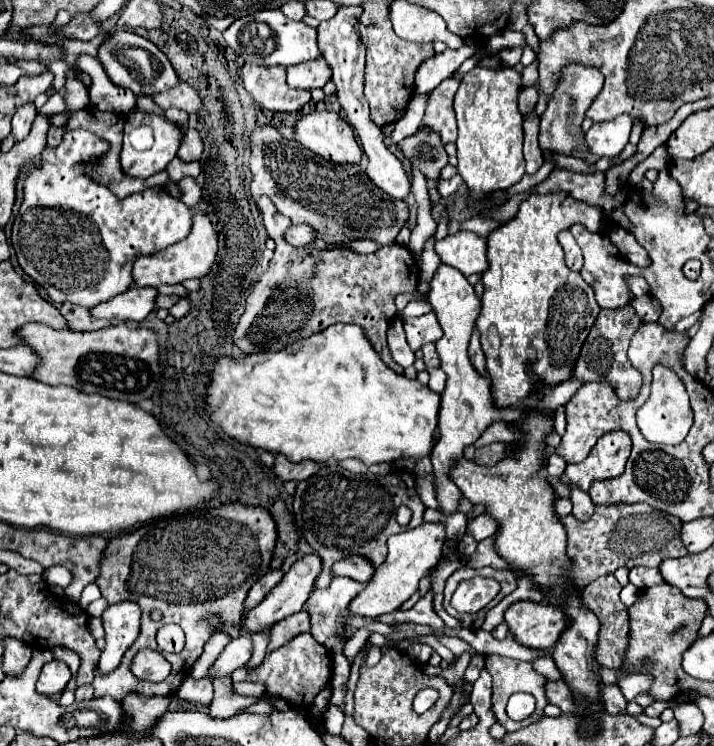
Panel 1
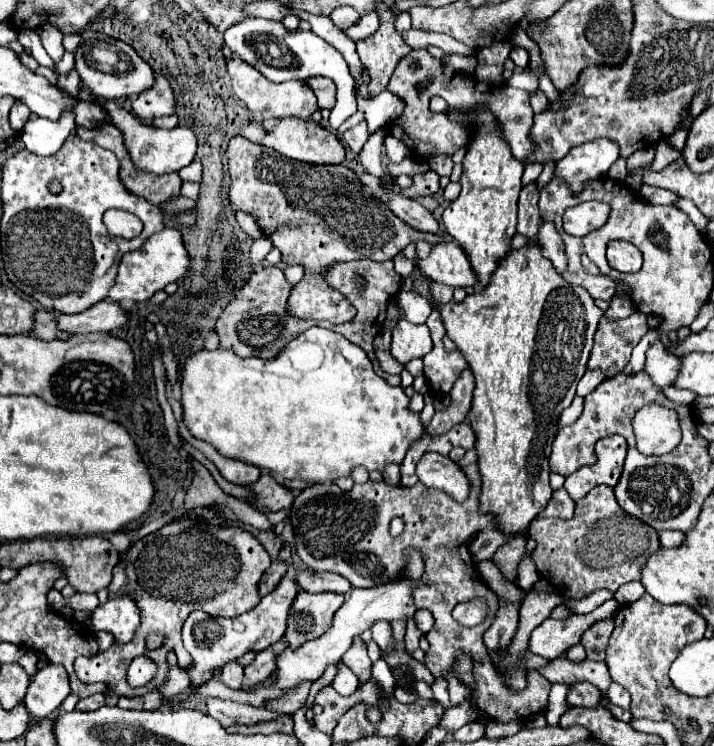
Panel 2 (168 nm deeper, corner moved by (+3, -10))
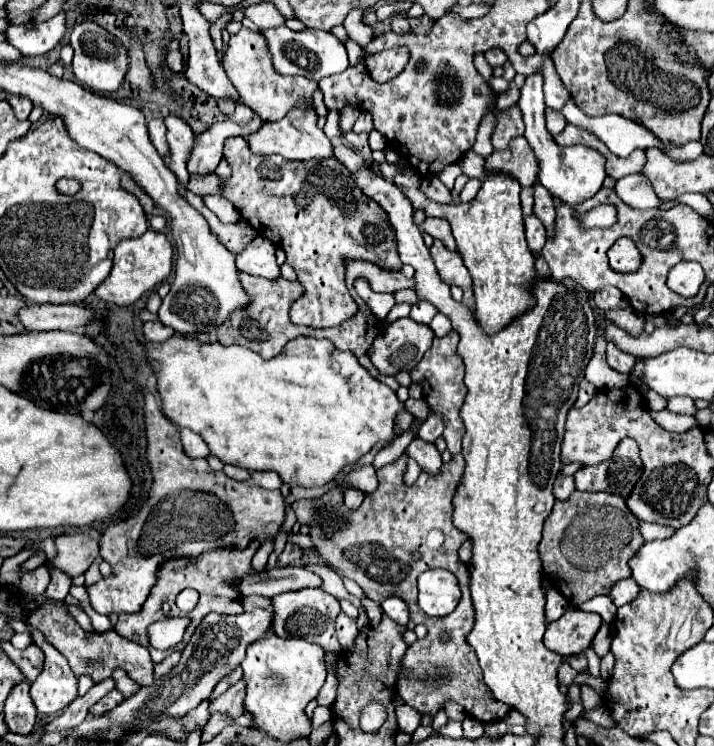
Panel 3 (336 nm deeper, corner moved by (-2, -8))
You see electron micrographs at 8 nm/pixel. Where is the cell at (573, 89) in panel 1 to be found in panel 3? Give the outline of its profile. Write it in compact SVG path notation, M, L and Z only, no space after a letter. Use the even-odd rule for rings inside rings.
M532 186L522 188L522 192L520 192L520 206L522 206L522 214L524 214L524 216L530 216L530 214L532 214L532 206L534 206Z

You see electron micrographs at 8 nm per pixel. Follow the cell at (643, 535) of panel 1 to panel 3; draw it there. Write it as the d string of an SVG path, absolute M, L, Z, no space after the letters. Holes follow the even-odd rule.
M574 492L568 500L554 502L552 514L544 522L544 538L538 548L546 580L550 580L550 584L558 588L570 604L580 604L598 594L608 594L608 588L612 588L612 584L628 578L632 574L628 560L638 552L640 544L644 544L644 538L638 532L638 518L632 516L620 496L608 492Z

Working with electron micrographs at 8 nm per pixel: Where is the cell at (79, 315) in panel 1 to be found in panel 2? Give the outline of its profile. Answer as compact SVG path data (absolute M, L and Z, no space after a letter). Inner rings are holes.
M39 310L39 312L35 314L35 328L33 328L31 334L39 336L39 338L43 338L43 340L69 340L71 334L59 330L59 328L55 326L55 324L57 324L55 318L57 318L55 312L51 312L51 310Z

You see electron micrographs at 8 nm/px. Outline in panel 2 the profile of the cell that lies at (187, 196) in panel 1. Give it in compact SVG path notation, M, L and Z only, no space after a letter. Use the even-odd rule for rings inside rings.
M163 228L161 232L153 234L139 250L125 254L119 262L119 274L115 286L111 288L109 300L133 300L143 302L149 300L155 292L163 290L169 282L181 280L191 268L191 256L185 248L183 236L179 228Z

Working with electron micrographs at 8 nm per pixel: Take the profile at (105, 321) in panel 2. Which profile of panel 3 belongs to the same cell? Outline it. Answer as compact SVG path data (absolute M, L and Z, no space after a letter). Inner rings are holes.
M28 304L18 318L28 330L78 330L92 320L92 310L78 304Z

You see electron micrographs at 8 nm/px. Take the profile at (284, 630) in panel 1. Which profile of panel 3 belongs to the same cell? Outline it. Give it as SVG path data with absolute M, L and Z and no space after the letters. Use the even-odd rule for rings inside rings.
M240 680L236 686L228 688L222 696L210 702L210 716L212 714L224 714L226 718L234 720L242 716L242 702L244 702L244 680Z

